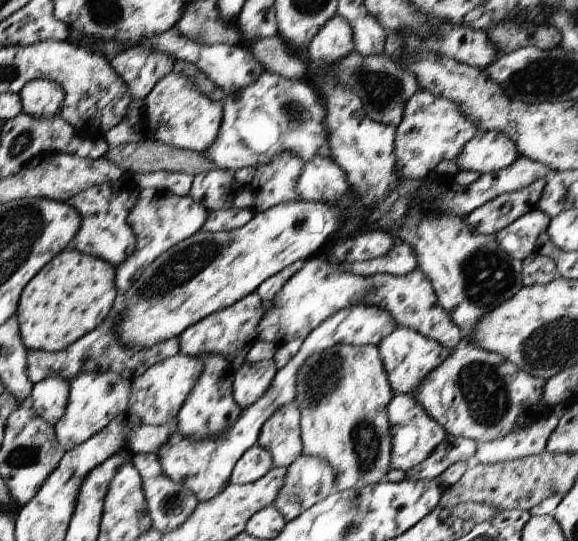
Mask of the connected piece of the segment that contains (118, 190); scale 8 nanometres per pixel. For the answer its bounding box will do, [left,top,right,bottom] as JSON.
[67,174,139,267]

